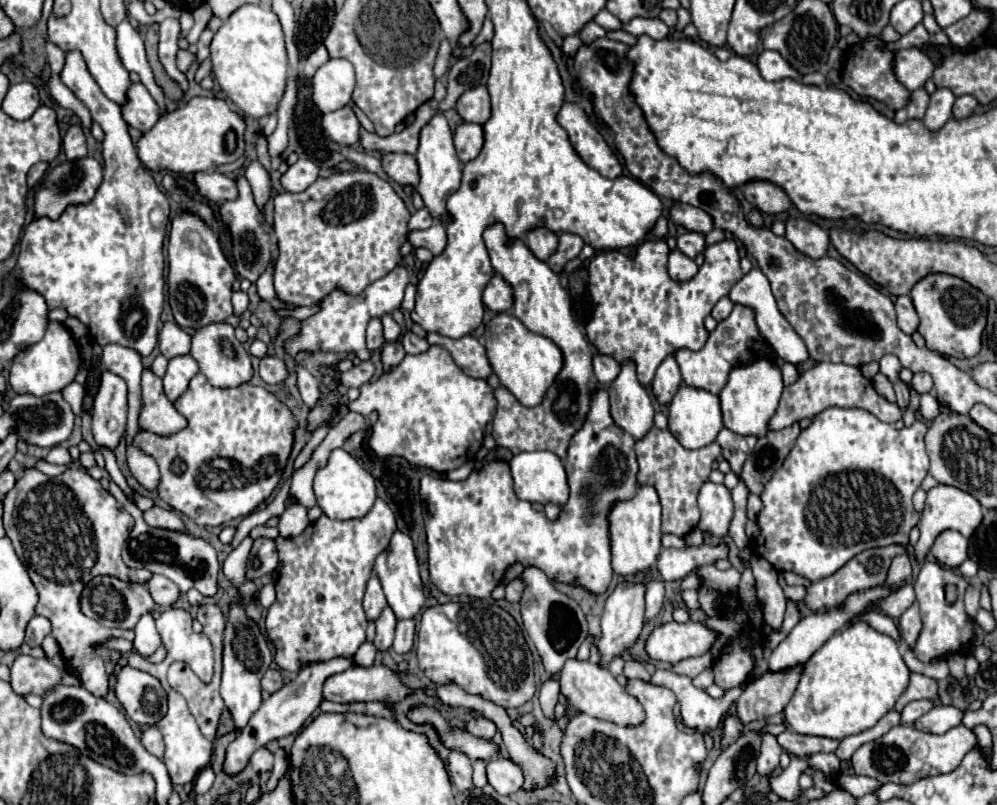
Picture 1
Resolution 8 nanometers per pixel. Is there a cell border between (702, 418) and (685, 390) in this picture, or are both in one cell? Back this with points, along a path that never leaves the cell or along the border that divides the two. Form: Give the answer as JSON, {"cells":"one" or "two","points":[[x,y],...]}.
{"cells":"one","points":[[690,404]]}

